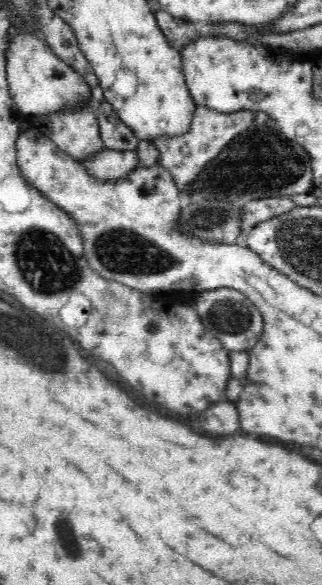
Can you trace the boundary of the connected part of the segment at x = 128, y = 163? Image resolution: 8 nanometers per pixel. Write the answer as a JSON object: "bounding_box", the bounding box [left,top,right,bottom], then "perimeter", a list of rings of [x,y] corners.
{"bounding_box":[81,149,138,182],"perimeter":[[[106,149],[102,152],[92,153],[81,164],[88,171],[88,175],[100,182],[114,181],[130,174],[138,168],[138,154],[136,150],[120,151]]]}

